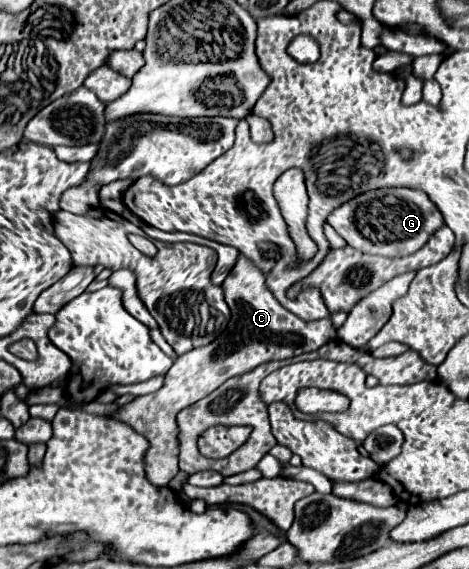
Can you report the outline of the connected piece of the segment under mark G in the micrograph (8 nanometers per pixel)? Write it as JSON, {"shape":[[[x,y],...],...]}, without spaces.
{"shape":[[[412,189],[366,191],[334,209],[328,217],[328,223],[346,239],[350,247],[394,259],[412,255],[422,249],[434,231],[444,225],[438,209],[434,209],[434,205],[430,205],[422,193]]]}

